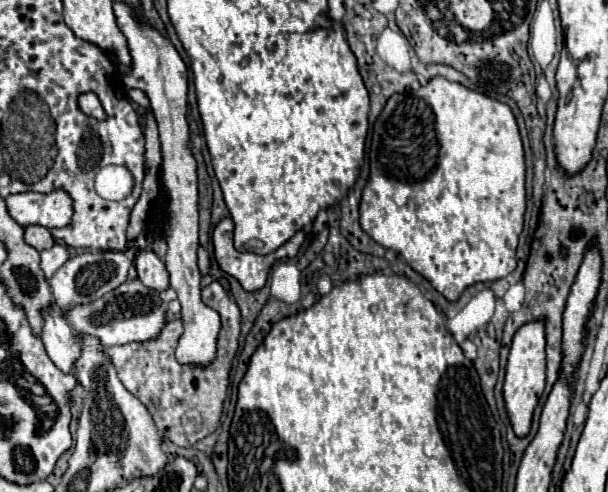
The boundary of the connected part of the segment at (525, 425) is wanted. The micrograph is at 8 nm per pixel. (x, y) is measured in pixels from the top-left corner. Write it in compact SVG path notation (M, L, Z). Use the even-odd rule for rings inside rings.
M535 320L535 322L523 324L513 336L507 374L505 374L505 386L503 386L507 414L517 436L525 436L529 432L531 416L539 396L543 394L543 388L545 388L545 322Z

